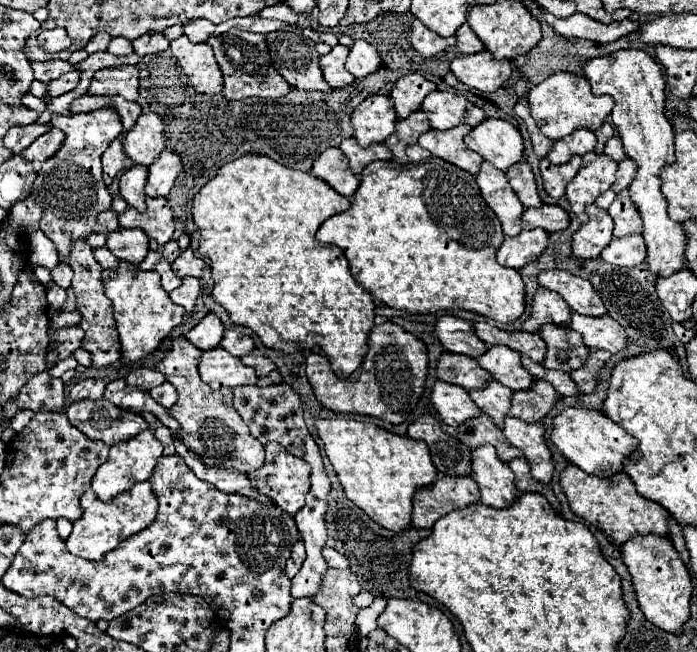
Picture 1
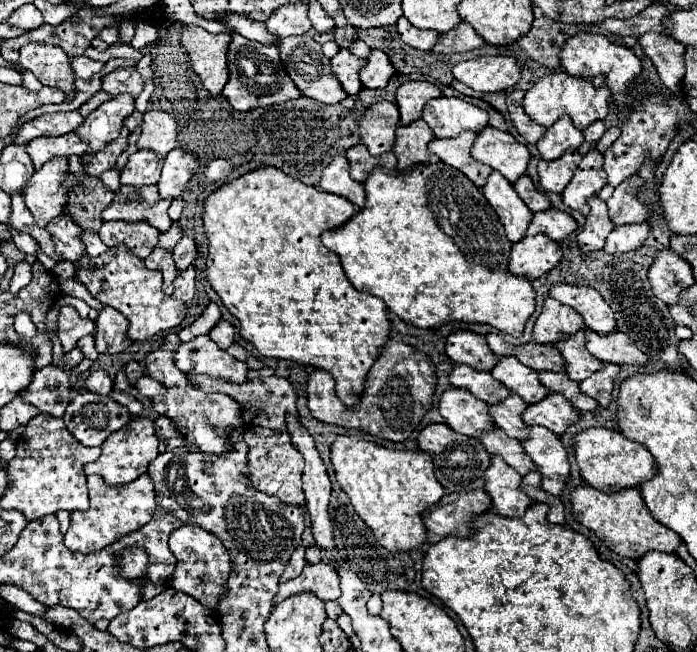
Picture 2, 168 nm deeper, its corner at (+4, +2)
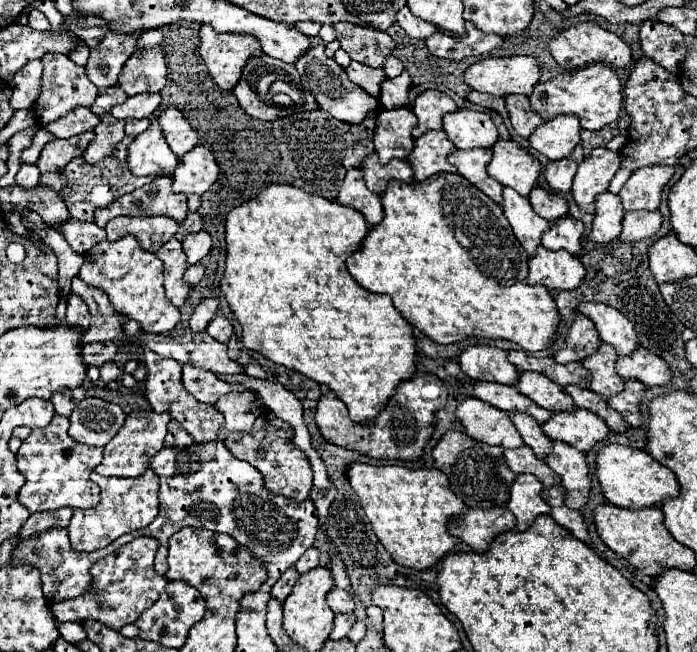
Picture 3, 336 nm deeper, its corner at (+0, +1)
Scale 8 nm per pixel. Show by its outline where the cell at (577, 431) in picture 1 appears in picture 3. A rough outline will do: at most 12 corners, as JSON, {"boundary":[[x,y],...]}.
{"boundary":[[598,450],[596,478],[610,504],[658,506],[678,480],[646,450]]}

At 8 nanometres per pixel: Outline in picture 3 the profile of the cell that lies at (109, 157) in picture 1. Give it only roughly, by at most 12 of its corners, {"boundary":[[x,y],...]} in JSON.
{"boundary":[[110,114],[94,128],[96,138],[86,148],[86,162],[112,156],[126,136],[124,120]]}

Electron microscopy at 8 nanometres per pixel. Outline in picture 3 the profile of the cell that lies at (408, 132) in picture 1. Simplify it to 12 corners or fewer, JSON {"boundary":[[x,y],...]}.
{"boundary":[[444,130],[416,138],[406,158],[414,180],[456,172],[446,160],[454,144]]}

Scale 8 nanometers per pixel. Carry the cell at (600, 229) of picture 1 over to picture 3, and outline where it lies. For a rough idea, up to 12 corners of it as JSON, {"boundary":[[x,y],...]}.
{"boundary":[[610,192],[598,194],[590,240],[620,236],[624,208]]}

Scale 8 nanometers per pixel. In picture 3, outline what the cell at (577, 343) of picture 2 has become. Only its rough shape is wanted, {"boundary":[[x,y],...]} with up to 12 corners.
{"boundary":[[600,342],[582,364],[592,372],[588,388],[604,398],[624,390],[614,368],[616,350]]}

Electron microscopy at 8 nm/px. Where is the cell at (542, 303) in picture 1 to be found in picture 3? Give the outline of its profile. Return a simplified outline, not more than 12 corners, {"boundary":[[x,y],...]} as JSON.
{"boundary":[[576,314],[554,352],[560,364],[584,360],[600,344],[596,326]]}

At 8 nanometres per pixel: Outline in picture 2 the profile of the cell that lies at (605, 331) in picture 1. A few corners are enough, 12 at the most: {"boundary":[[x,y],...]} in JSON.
{"boundary":[[590,329],[588,351],[616,365],[646,365],[646,355],[618,331]]}

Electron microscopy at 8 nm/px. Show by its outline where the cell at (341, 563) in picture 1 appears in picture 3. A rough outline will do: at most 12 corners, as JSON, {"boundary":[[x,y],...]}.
{"boundary":[[316,546],[302,554],[296,562],[300,574],[310,572],[320,562]]}

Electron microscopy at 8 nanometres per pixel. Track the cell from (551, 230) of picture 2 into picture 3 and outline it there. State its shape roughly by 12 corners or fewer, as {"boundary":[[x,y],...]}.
{"boundary":[[562,216],[542,234],[548,250],[580,254],[584,224]]}

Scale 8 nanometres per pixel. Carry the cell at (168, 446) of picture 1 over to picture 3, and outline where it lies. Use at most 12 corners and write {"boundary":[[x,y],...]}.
{"boundary":[[170,420],[164,446],[184,448],[194,444],[176,420]]}

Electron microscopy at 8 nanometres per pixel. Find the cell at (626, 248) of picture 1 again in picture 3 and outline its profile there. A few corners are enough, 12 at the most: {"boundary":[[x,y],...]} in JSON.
{"boundary":[[656,212],[624,214],[622,242],[652,238],[662,224]]}

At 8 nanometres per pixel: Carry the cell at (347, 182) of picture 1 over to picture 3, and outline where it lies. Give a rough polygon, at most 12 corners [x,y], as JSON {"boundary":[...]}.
{"boundary":[[358,168],[346,172],[336,202],[352,206],[370,226],[382,220],[380,198]]}

